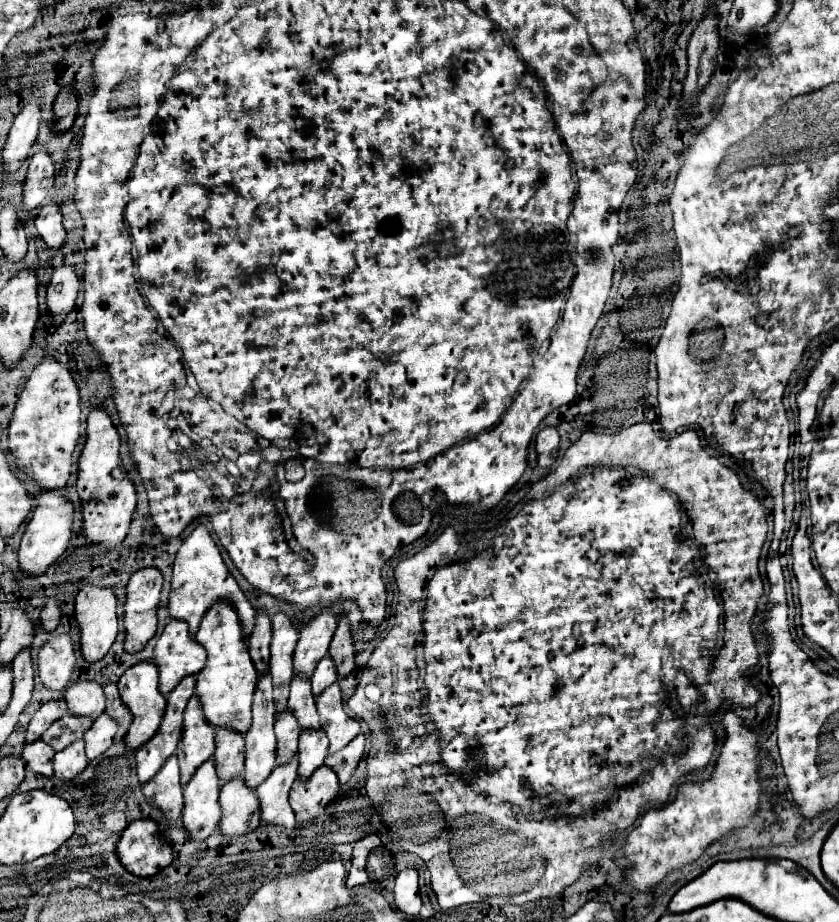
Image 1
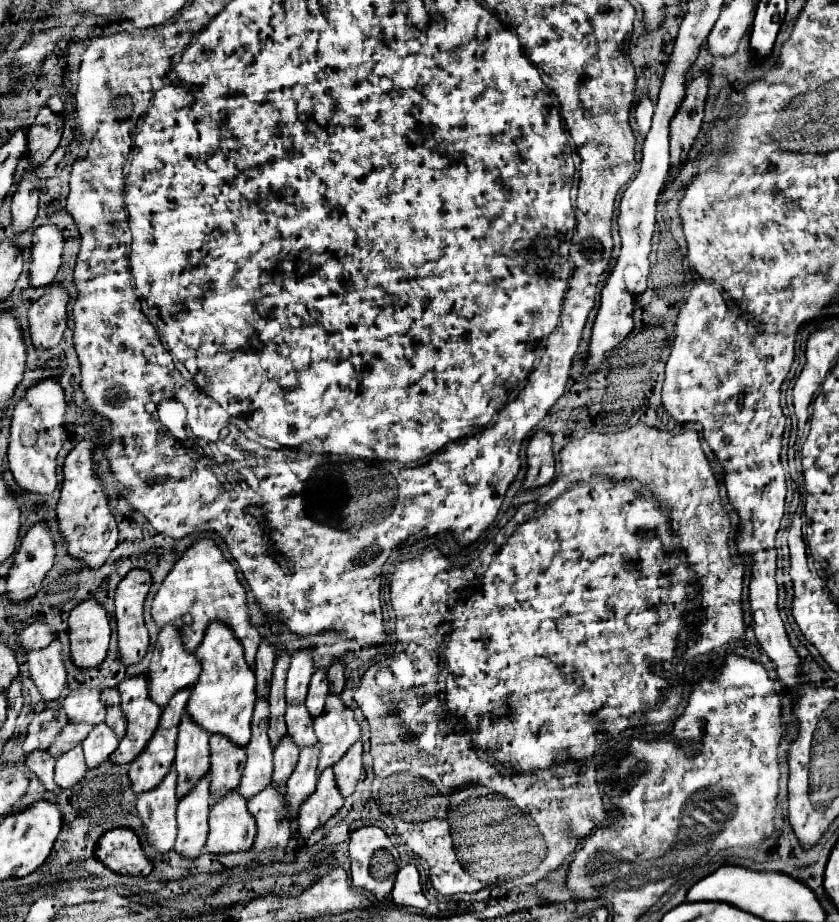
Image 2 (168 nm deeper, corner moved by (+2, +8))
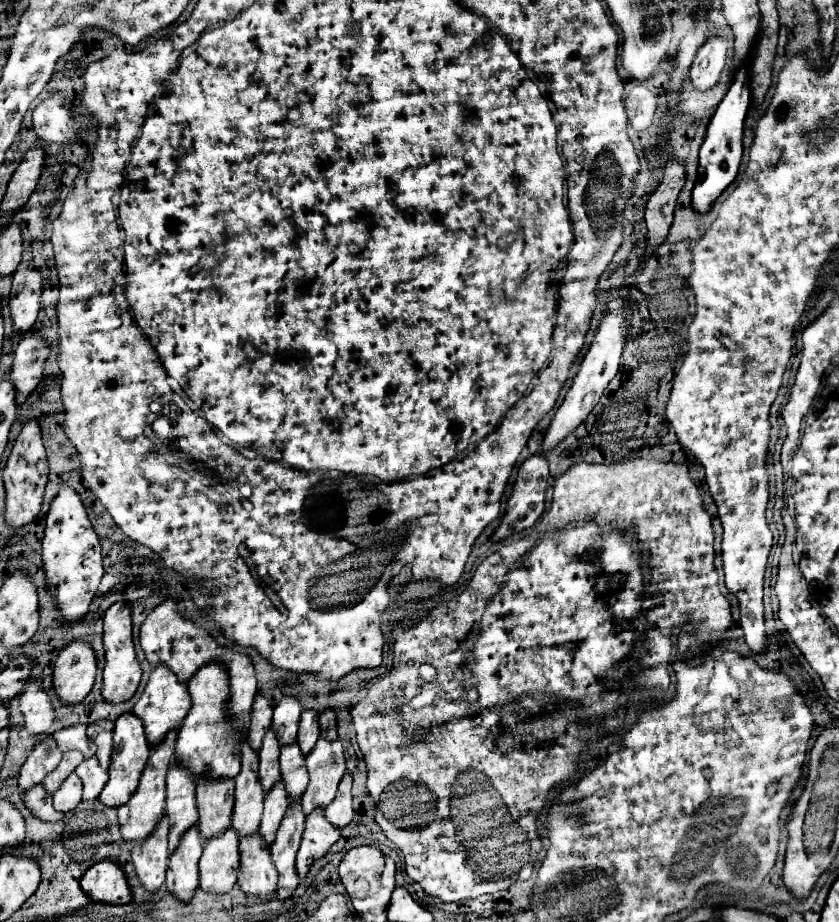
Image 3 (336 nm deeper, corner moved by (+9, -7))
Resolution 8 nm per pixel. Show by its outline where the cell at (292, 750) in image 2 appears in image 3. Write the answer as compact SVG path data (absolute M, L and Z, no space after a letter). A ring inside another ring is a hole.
M280 781L278 785L274 785L274 789L264 799L264 817L262 817L262 823L258 829L264 843L270 843L270 845L274 843L276 831L284 819L286 809L288 809L288 797L286 797L284 783Z

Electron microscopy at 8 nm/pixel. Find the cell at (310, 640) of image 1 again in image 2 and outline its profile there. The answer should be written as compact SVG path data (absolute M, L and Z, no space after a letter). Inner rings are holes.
M299 648L291 656L291 666L287 672L287 702L303 702L307 696L309 678L313 674L313 650Z

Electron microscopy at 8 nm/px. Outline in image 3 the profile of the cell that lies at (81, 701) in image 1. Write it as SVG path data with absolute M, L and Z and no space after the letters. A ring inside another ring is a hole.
M74 725L74 727L68 727L68 729L62 729L62 731L56 731L52 735L60 747L62 753L66 751L80 751L86 759L92 757L96 753L96 745L94 741L86 735L86 727L84 725Z

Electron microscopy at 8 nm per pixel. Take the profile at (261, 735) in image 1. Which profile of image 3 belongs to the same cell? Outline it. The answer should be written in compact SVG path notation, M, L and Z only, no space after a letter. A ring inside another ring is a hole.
M242 743L242 769L236 781L236 803L232 815L232 829L238 837L254 835L262 819L264 789L258 779L258 755L248 743Z

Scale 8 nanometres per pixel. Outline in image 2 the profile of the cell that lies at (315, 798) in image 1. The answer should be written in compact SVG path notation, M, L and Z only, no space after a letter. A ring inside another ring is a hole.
M325 768L317 780L317 790L299 806L297 824L301 838L309 838L309 834L325 824L337 810L343 806L343 796L335 784L335 776L331 768Z

